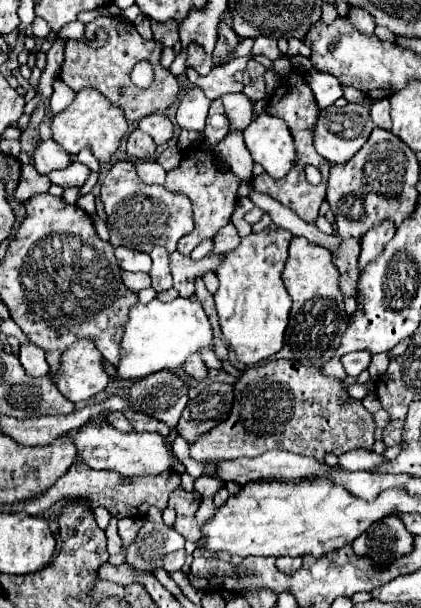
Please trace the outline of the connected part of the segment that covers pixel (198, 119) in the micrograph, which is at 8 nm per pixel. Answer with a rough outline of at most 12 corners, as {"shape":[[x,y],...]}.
{"shape":[[188,90],[176,112],[178,126],[202,132],[210,100]]}

